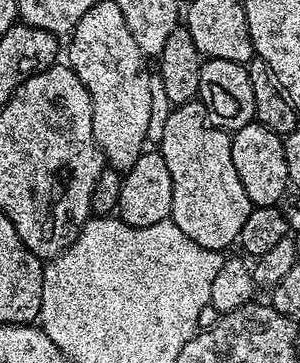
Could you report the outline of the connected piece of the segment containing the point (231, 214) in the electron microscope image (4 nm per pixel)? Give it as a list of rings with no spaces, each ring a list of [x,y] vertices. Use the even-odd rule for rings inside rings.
[[[201,101],[179,103],[174,111],[162,123],[162,144],[160,150],[164,162],[168,164],[168,173],[172,173],[172,209],[170,218],[196,245],[204,249],[225,252],[226,247],[238,243],[240,229],[244,229],[244,221],[248,221],[248,213],[252,204],[248,193],[244,193],[244,185],[240,185],[240,177],[236,177],[236,165],[232,165],[232,149],[230,135],[220,127],[213,127]]]

